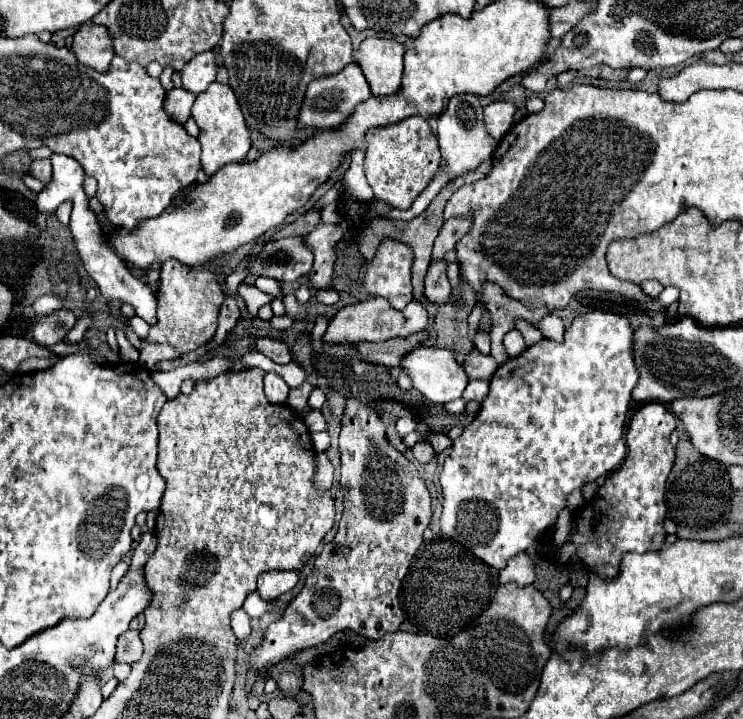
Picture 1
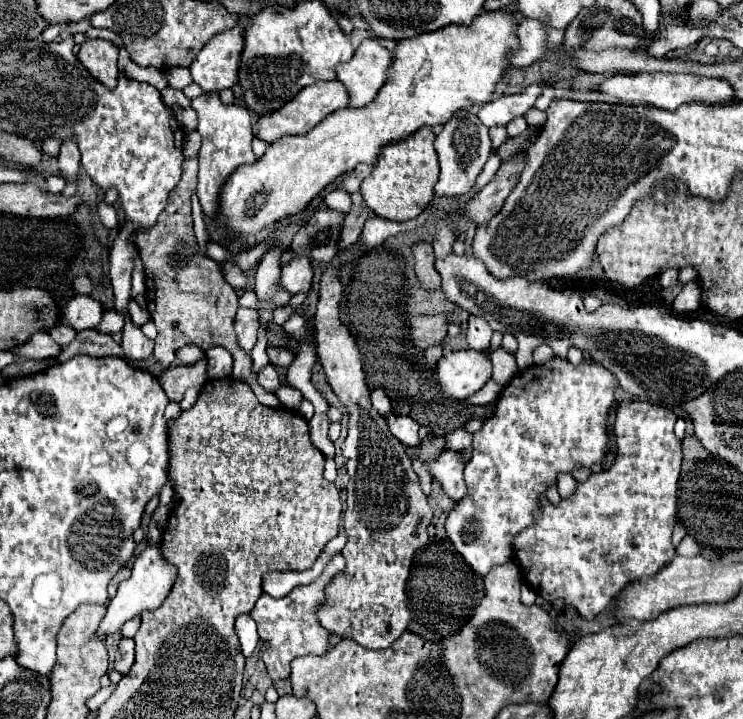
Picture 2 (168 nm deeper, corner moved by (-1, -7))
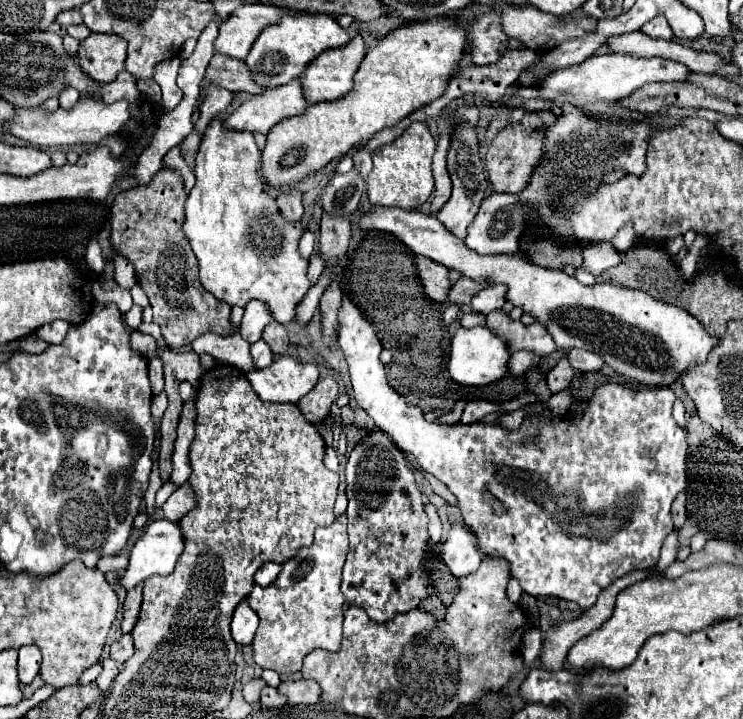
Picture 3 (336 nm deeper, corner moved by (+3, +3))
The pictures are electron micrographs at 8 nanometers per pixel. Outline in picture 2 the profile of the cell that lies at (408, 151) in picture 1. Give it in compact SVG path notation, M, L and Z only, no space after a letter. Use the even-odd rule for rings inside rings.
M424 126L406 140L382 148L374 172L360 186L368 208L376 216L392 222L406 222L418 218L422 210L432 202L434 184L438 182L438 172L440 172L434 140L436 140L434 132L428 126Z

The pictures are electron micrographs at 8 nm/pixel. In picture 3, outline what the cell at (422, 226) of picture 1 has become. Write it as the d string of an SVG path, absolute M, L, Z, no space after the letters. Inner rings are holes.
M416 256L416 268L418 268L418 276L420 276L420 282L424 286L426 296L432 298L434 302L444 302L446 294L450 290L446 266L436 264L424 256Z

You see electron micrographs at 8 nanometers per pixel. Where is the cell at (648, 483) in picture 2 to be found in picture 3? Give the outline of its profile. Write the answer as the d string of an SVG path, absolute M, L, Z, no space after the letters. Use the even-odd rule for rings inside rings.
M344 298L342 302L342 310L340 310L340 322L342 322L342 334L340 334L340 348L346 356L346 362L350 366L350 380L352 380L352 392L354 398L358 400L358 404L370 414L370 418L376 422L376 426L386 432L390 438L394 438L394 442L404 450L414 454L414 458L418 460L418 464L422 466L424 472L436 476L440 482L444 482L450 492L458 498L458 506L462 510L462 518L466 520L466 524L476 530L478 540L480 540L480 550L484 554L494 554L494 556L502 556L510 562L510 572L512 578L516 578L520 582L520 586L524 588L524 592L532 594L532 596L558 596L564 600L572 600L576 602L582 610L588 610L596 604L596 598L600 596L602 590L606 590L614 580L622 578L624 574L630 574L634 570L648 570L658 562L660 556L660 548L666 540L666 536L672 532L672 520L670 520L670 506L676 498L678 492L684 490L686 486L686 432L684 428L680 428L674 418L672 418L672 404L676 400L674 392L670 388L646 388L646 390L630 390L626 386L620 384L604 384L600 388L596 388L596 394L586 400L586 406L582 408L582 416L580 418L560 418L554 416L554 422L548 424L542 414L536 416L534 422L522 422L518 432L508 432L498 424L454 424L454 426L442 426L442 424L434 424L434 422L426 422L422 416L422 410L418 410L416 406L408 406L386 382L386 370L384 364L378 360L382 346L380 340L376 336L376 328L364 318L364 314L360 314L360 310L348 300ZM488 488L494 496L498 496L498 500L508 506L508 514L504 516L494 516L490 508L484 508L484 500L482 500L482 490Z

